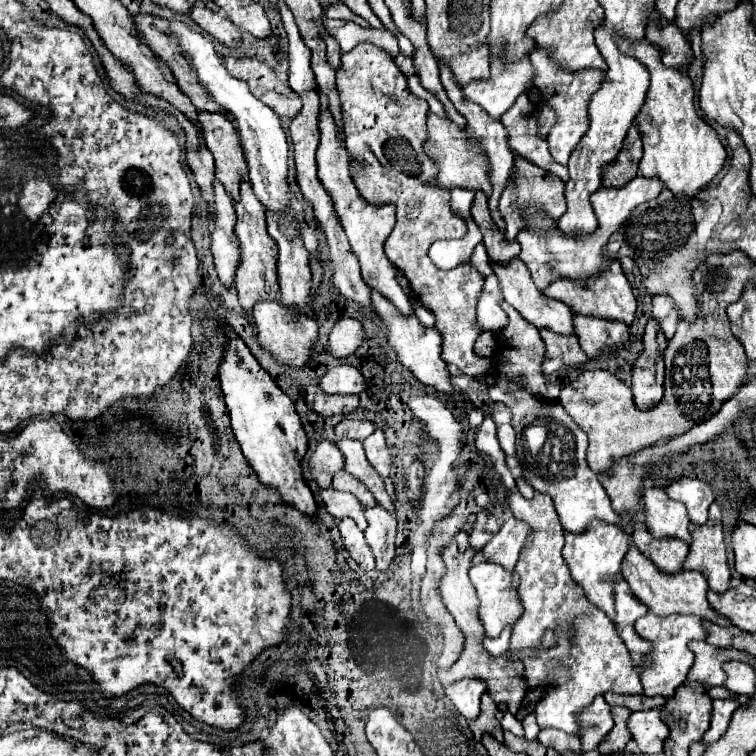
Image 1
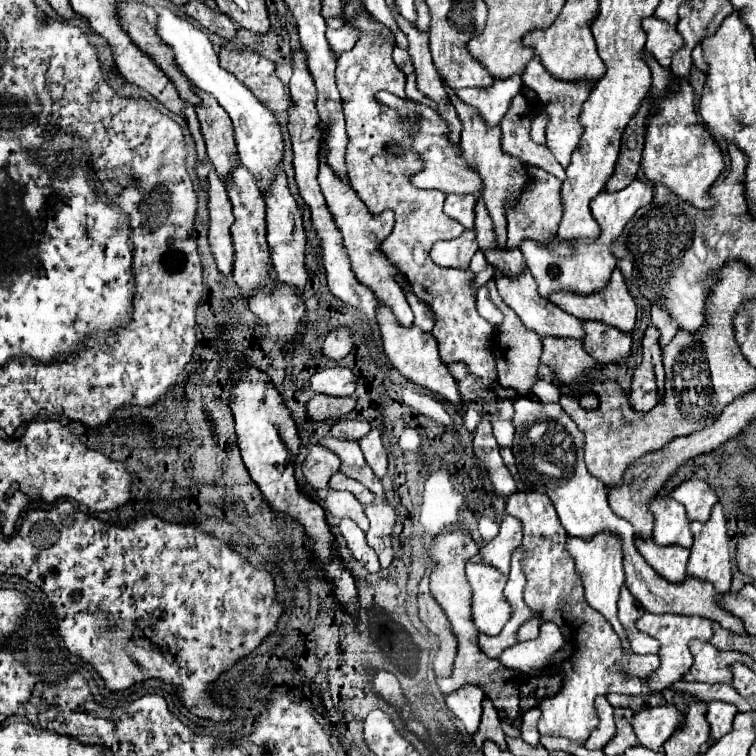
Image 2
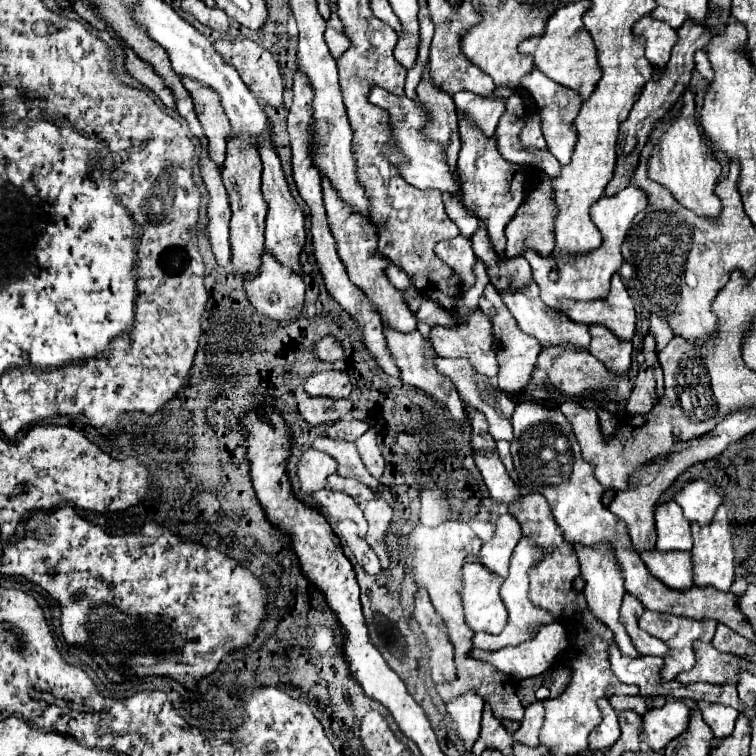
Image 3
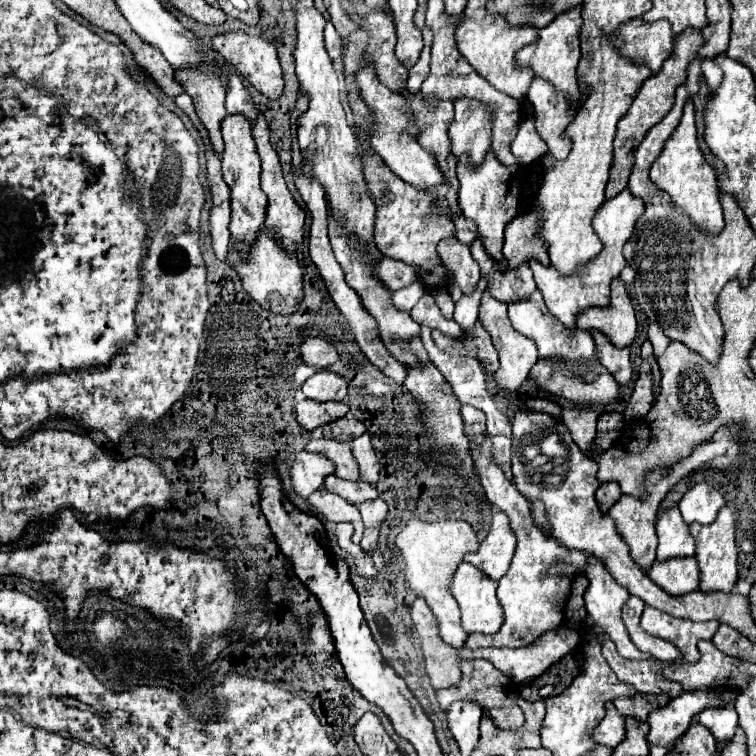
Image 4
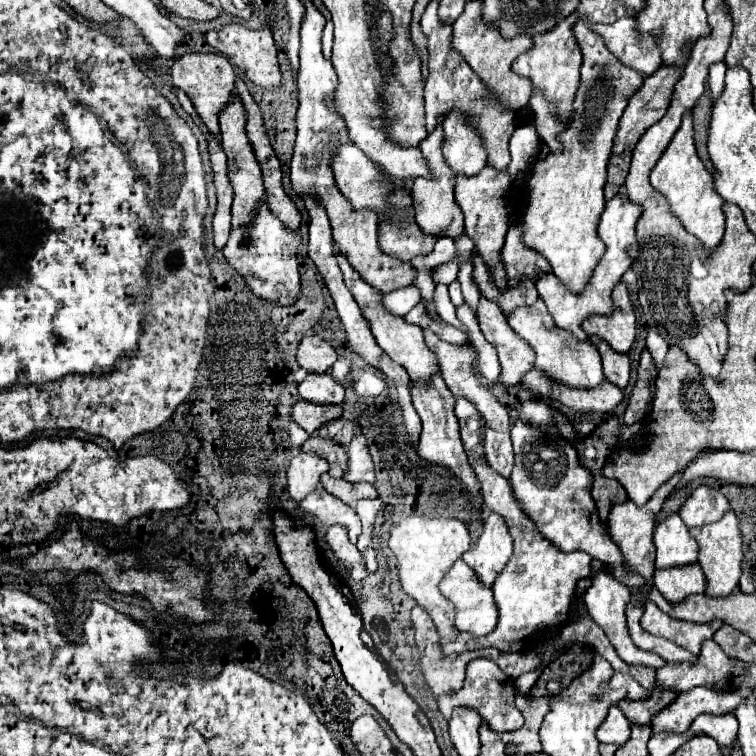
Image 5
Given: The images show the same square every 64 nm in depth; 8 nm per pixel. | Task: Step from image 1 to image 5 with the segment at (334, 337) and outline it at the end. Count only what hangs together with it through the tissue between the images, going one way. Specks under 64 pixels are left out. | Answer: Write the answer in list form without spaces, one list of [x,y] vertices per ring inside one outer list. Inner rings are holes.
[[[306,334],[298,348],[298,364],[308,372],[324,374],[336,362],[336,350],[316,334]]]

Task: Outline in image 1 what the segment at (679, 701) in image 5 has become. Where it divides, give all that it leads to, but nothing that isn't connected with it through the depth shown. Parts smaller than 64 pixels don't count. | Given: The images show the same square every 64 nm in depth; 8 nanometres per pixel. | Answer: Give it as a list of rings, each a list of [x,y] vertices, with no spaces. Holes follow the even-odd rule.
[[[646,710],[646,712],[632,712],[628,718],[628,730],[632,734],[632,740],[636,740],[640,752],[644,754],[660,754],[664,740],[668,738],[670,730],[662,722],[662,712]]]

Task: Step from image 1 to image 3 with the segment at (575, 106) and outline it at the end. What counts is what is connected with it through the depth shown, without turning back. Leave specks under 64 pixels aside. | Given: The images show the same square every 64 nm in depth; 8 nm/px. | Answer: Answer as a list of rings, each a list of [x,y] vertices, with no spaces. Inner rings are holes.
[[[536,66],[532,68],[532,74],[526,74],[520,82],[534,96],[534,100],[536,100],[536,104],[540,108],[540,114],[542,114],[542,132],[544,132],[548,150],[556,156],[556,160],[562,166],[568,164],[570,162],[570,156],[572,156],[572,150],[576,146],[576,138],[578,138],[574,120],[576,120],[578,110],[580,110],[580,104],[582,104],[580,94],[576,94],[574,90],[570,90],[566,86],[556,84],[554,80],[550,80],[548,76],[544,76]]]

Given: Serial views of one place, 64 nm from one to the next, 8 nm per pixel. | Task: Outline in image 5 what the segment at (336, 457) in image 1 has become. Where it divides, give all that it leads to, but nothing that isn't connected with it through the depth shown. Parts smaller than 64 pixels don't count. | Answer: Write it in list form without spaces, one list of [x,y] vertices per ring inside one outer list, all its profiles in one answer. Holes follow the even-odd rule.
[[[298,452],[288,468],[288,492],[290,496],[300,502],[304,496],[314,492],[320,484],[320,476],[328,472],[330,464],[316,454]]]

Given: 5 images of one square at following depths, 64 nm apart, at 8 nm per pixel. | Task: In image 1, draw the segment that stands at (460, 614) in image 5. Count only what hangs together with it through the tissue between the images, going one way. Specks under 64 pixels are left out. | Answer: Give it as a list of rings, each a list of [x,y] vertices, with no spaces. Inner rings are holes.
[[[482,562],[482,564],[470,568],[470,580],[480,598],[480,620],[484,624],[486,636],[490,636],[490,638],[498,638],[506,626],[514,626],[516,620],[524,612],[524,606],[512,584],[512,574],[514,572],[502,568],[500,564],[494,564],[494,562]]]

